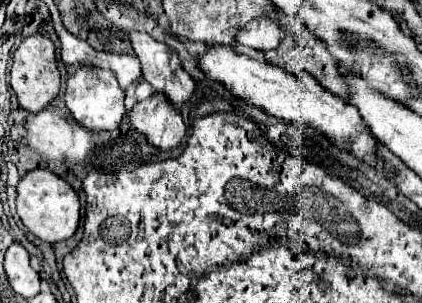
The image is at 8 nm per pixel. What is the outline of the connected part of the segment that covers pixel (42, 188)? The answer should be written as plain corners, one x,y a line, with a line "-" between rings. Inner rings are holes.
36,168
36,170
30,170
26,176
22,176
18,184
16,206
18,206
18,216
26,226
26,230
32,232
42,242
56,244
72,238
72,234
78,230
78,224
80,224
78,194
66,180
62,180
50,170

